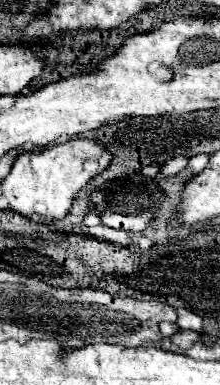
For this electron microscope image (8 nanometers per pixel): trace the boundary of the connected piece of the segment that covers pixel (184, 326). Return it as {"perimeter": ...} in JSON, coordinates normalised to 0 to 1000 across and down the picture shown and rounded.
{"perimeter":[[[814,800],[805,805],[805,847],[823,857],[886,857],[886,862],[914,862],[914,842],[923,842],[923,826],[886,810],[859,810],[841,800]]]}

